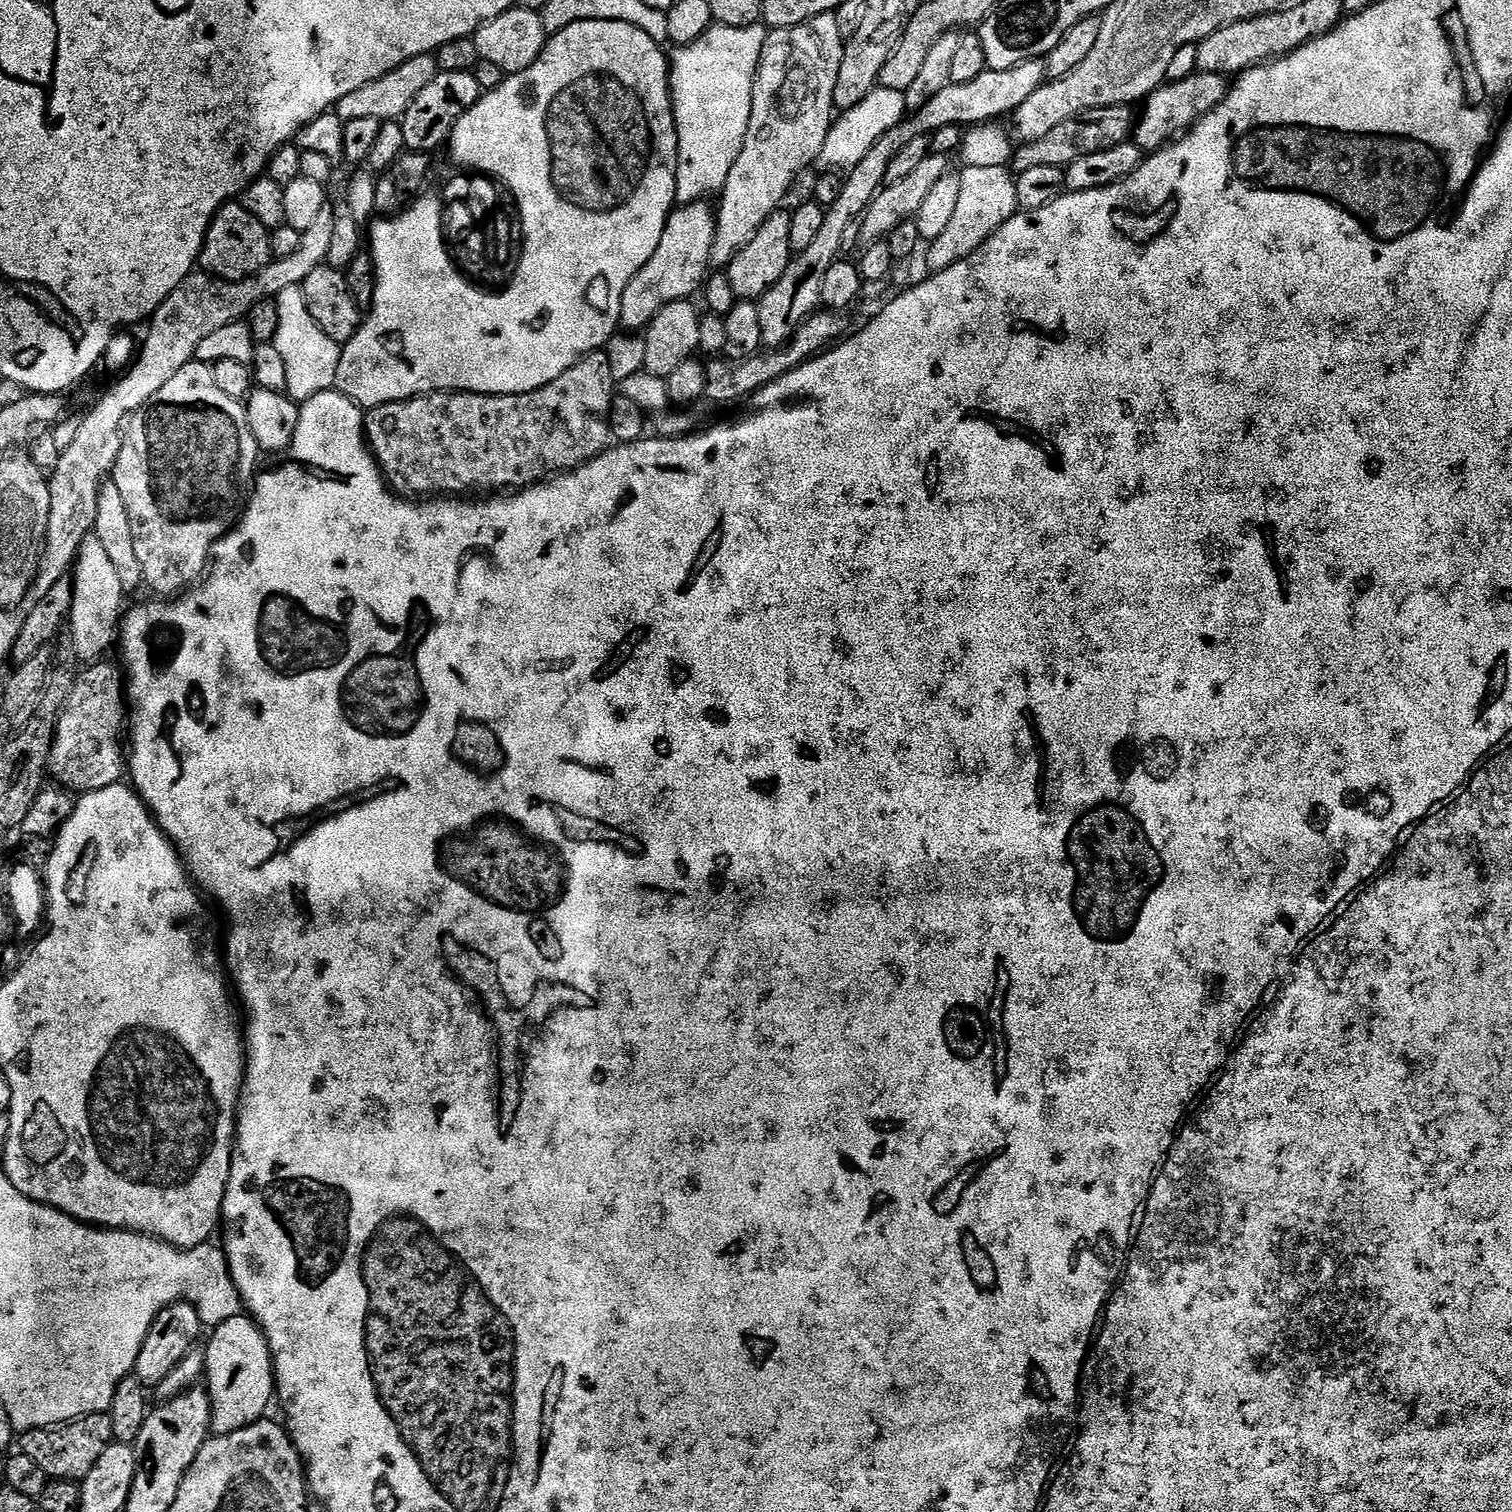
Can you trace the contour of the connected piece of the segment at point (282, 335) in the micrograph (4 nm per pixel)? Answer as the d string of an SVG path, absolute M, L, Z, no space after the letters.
M290 286L274 299L278 306L278 334L274 343L286 365L287 395L297 402L303 402L314 398L314 394L329 391L336 382L341 345L324 333L314 318L310 318L303 287Z

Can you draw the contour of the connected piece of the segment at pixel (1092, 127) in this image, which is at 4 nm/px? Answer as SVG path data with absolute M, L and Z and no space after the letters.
M1126 104L1086 110L1080 116L1062 122L1062 126L1054 126L1054 130L1046 134L1046 138L1021 143L1012 153L1011 171L1019 174L1031 170L1033 166L1065 169L1070 162L1086 154L1098 154L1098 150L1110 150L1110 146L1129 143L1138 119L1137 113L1132 111L1133 109Z

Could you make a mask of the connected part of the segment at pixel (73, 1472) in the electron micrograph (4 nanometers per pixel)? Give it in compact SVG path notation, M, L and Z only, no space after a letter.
M107 1412L82 1416L78 1420L69 1420L67 1424L55 1424L49 1428L35 1428L29 1432L19 1433L19 1451L25 1452L46 1474L54 1480L81 1481L93 1469L98 1457L114 1441L112 1423Z

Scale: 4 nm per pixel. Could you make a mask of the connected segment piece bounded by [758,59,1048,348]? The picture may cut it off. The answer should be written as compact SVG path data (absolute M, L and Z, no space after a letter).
M1043 59L1027 60L1010 70L988 68L982 74L978 74L978 78L973 78L971 82L947 84L929 104L915 109L911 115L900 121L893 129L886 131L886 134L879 138L878 142L875 142L874 146L871 147L866 158L863 158L862 162L859 162L856 167L847 173L844 185L842 186L842 194L838 194L838 202L834 202L834 206L830 206L825 211L822 231L814 238L814 242L810 242L810 246L806 246L806 250L793 255L792 261L786 266L786 274L782 274L782 278L778 278L778 282L774 282L774 286L770 291L765 296L760 297L758 301L758 323L762 325L763 343L768 348L781 347L794 335L796 327L821 307L822 278L826 278L826 270L830 270L830 266L841 255L842 251L840 248L845 229L847 229L850 222L863 217L865 210L870 206L870 202L876 197L876 193L885 187L888 163L902 150L902 146L910 146L910 142L914 142L914 138L918 138L919 136L931 137L933 132L942 130L942 126L946 126L947 124L979 126L989 122L999 121L999 116L1011 117L1020 109L1022 102L1026 102L1026 98L1030 98L1030 94L1034 94L1034 90L1038 90L1047 80L1048 65Z

